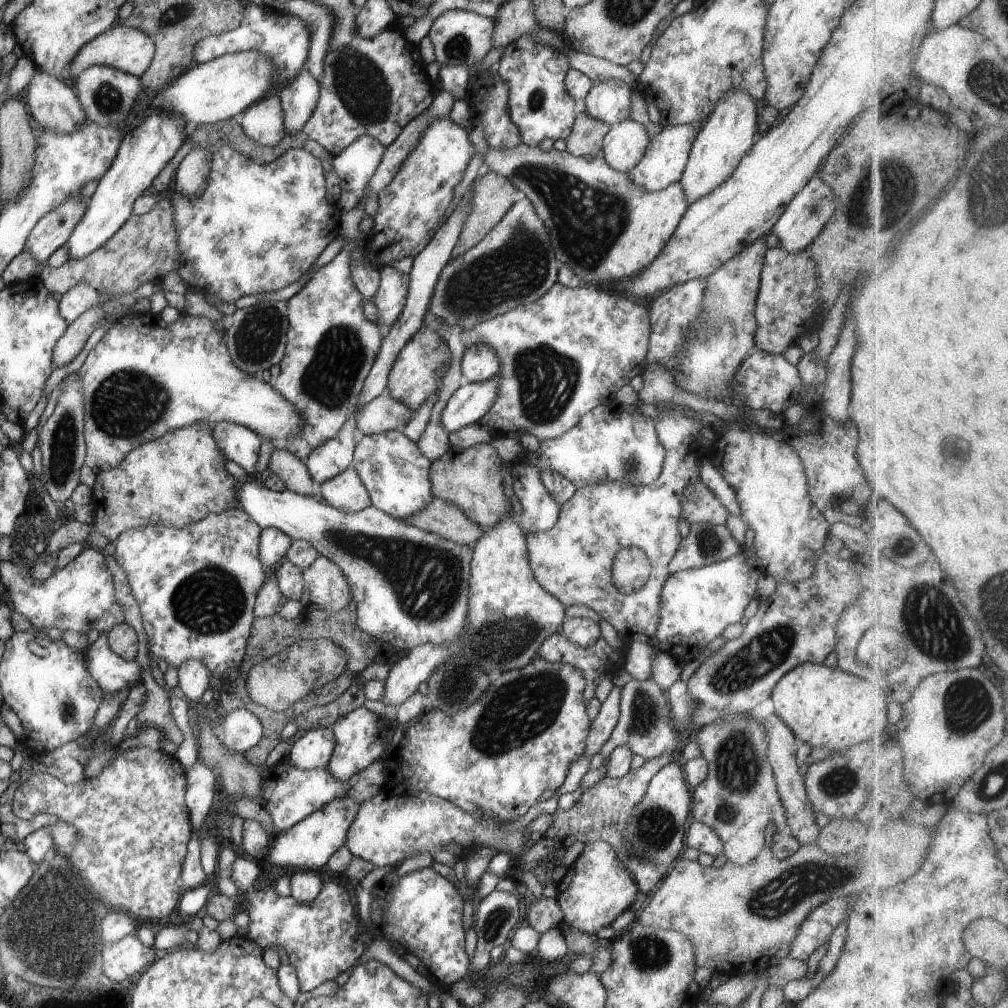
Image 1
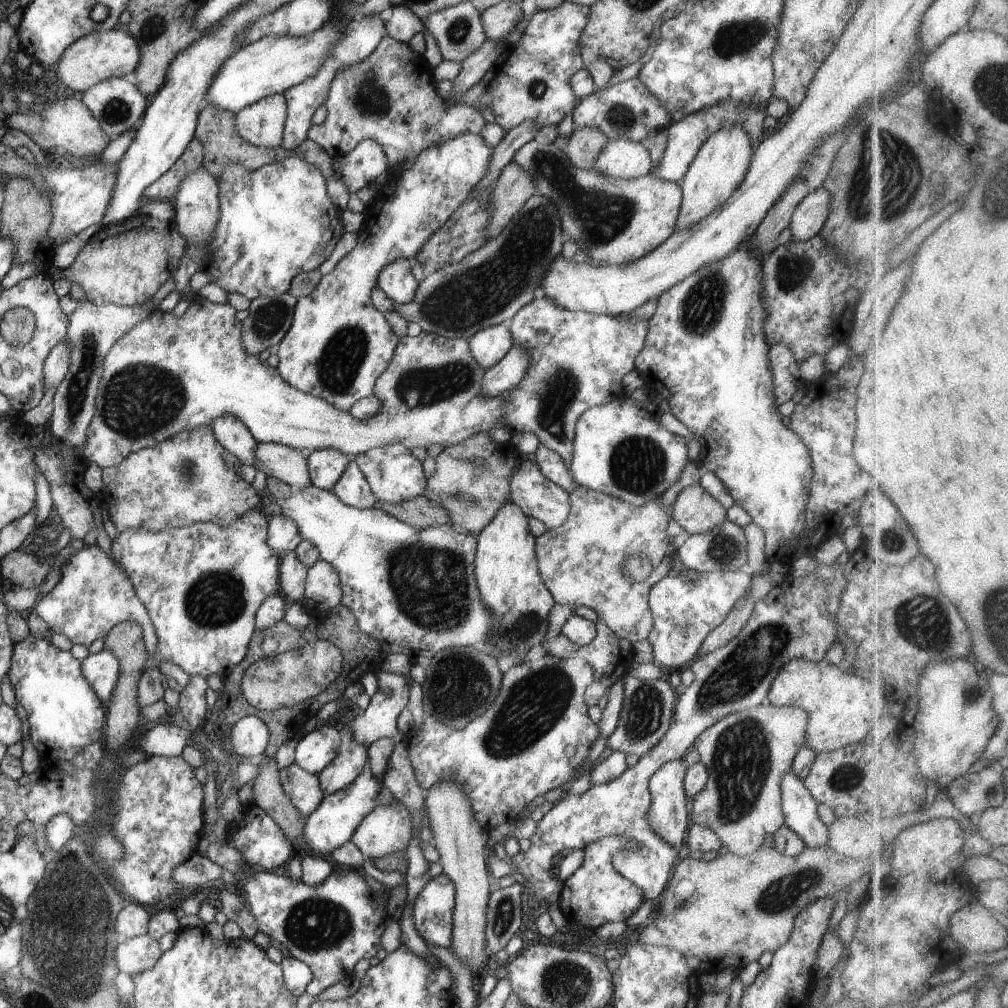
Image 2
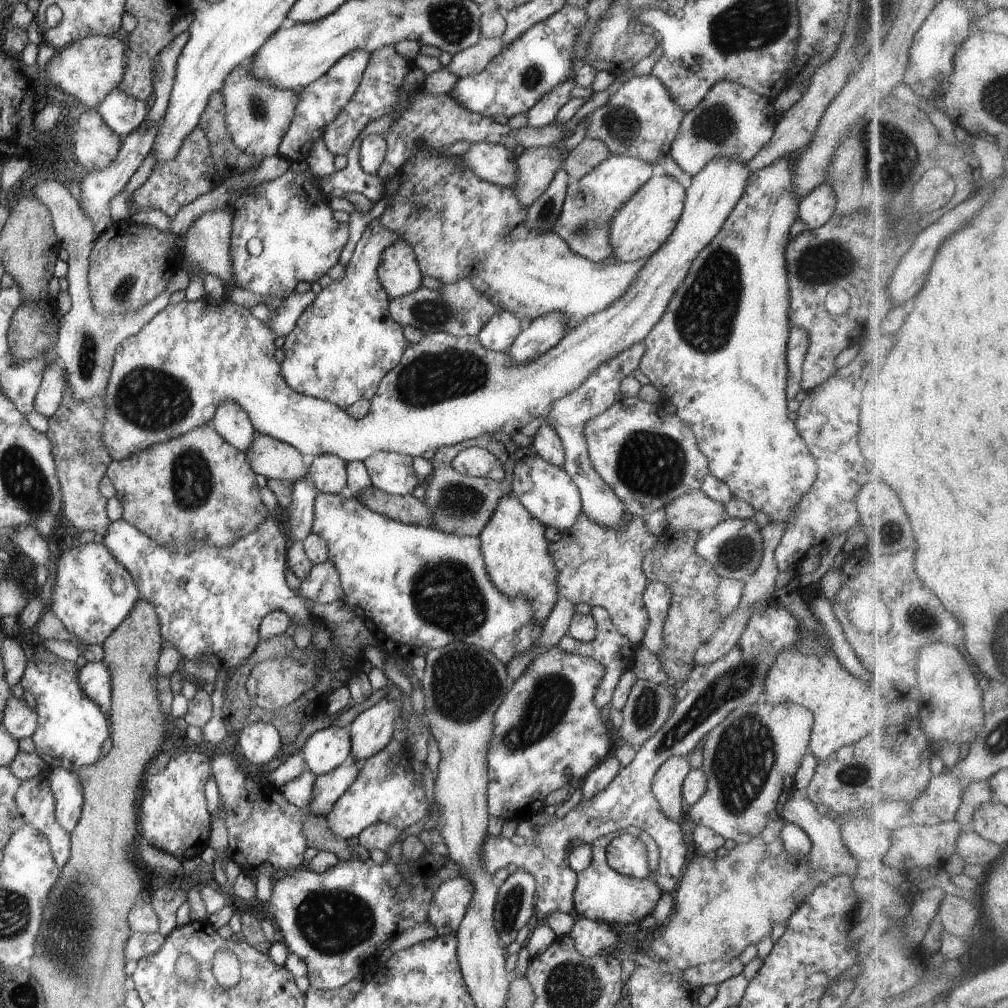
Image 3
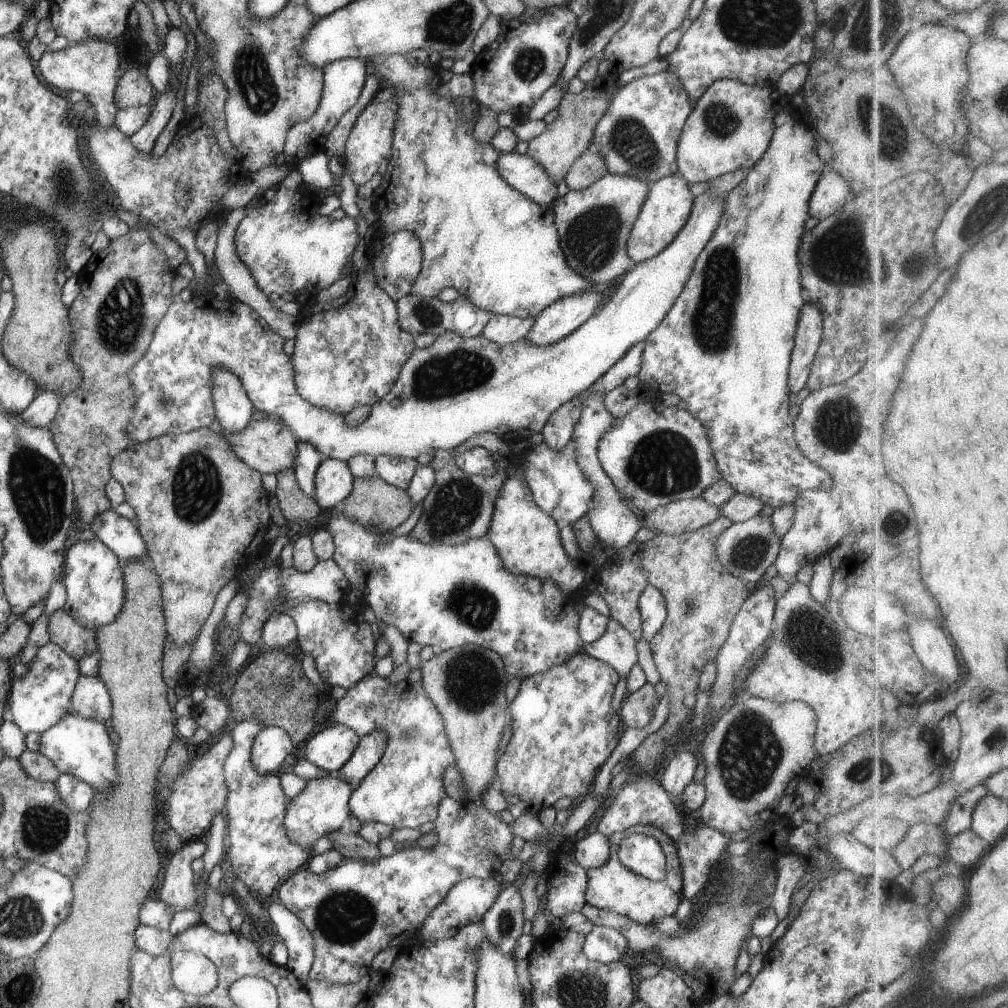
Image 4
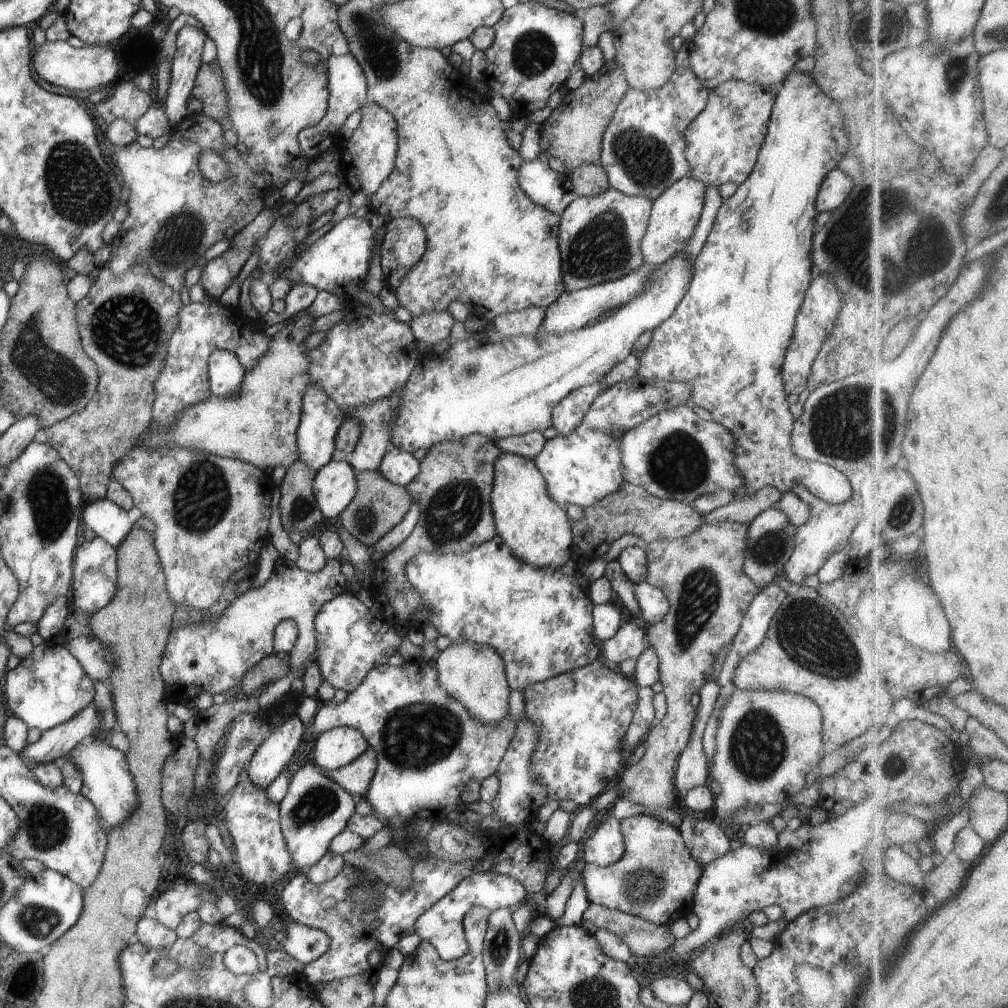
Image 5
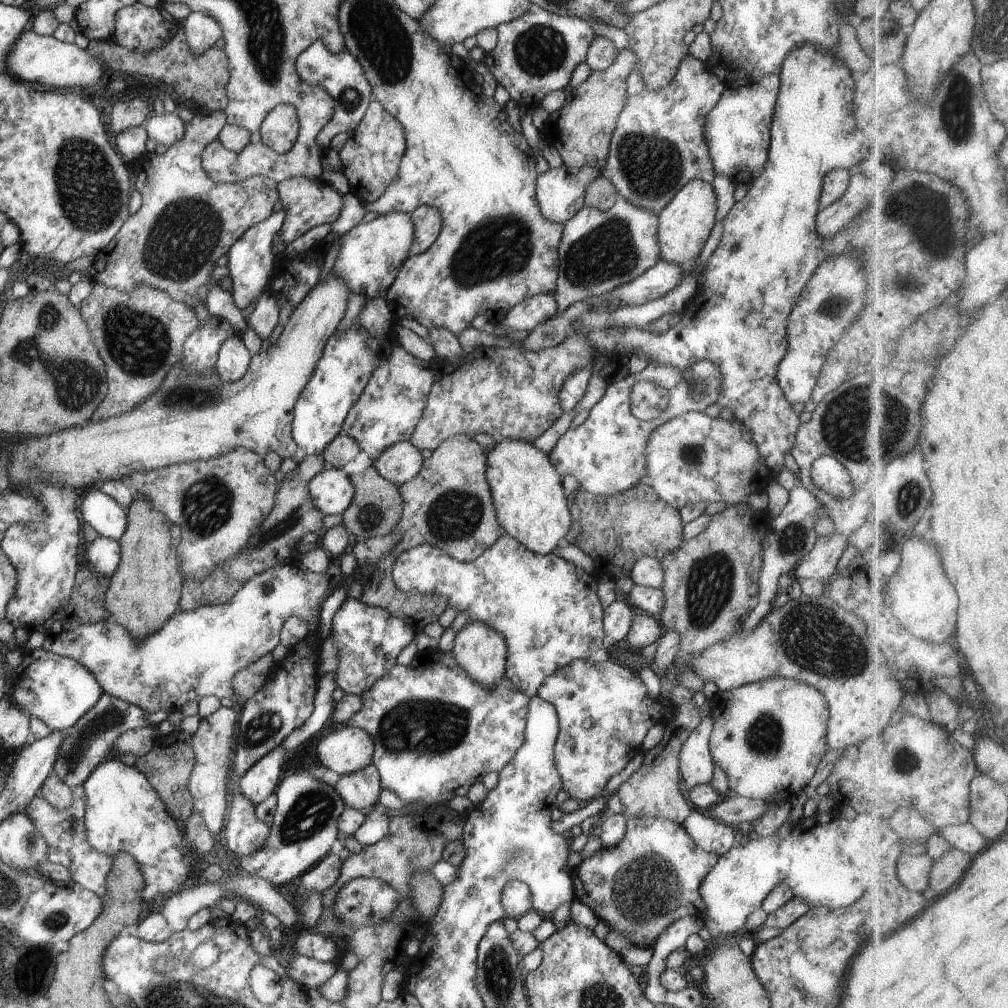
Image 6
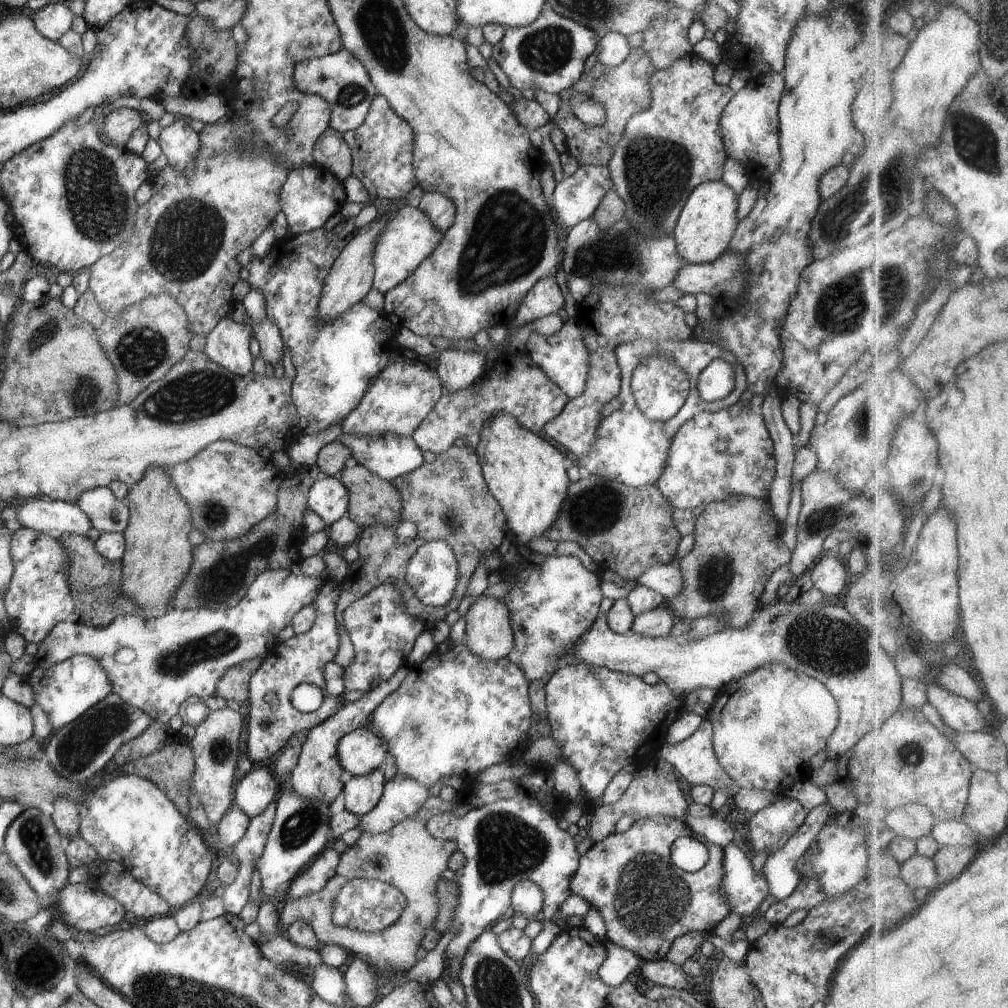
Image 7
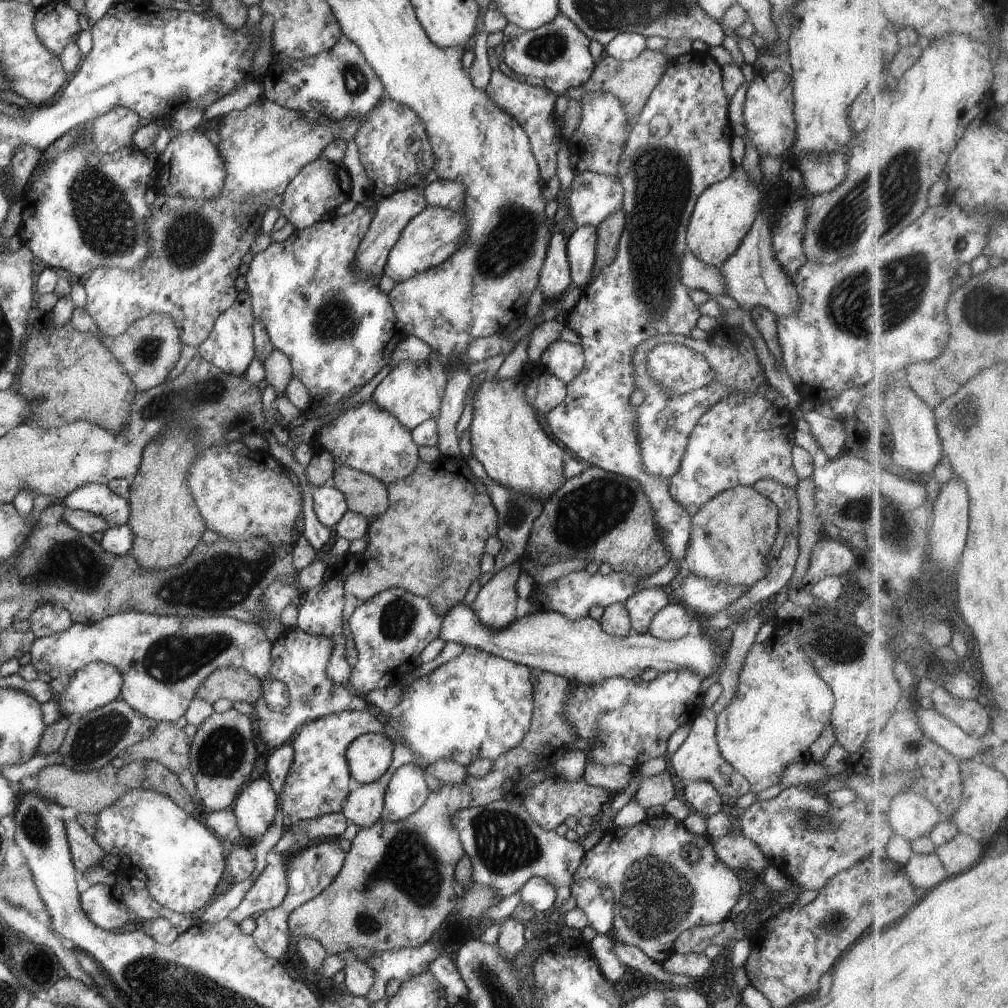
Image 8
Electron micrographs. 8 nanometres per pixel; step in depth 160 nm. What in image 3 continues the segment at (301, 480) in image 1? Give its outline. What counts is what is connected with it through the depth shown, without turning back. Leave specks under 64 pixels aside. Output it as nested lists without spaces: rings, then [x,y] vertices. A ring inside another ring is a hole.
[[[256,432],[245,453],[252,470],[267,479],[293,483],[309,472],[296,448],[262,433]]]

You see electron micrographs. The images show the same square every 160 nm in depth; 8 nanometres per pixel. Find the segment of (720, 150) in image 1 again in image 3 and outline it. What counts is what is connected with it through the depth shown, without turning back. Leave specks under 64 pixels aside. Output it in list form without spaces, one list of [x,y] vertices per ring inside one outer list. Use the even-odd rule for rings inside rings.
[[[726,156],[708,160],[708,164],[693,177],[691,186],[685,190],[685,205],[676,228],[668,240],[645,260],[627,293],[609,307],[587,316],[538,359],[514,364],[508,351],[487,349],[479,343],[478,337],[457,337],[445,332],[425,333],[418,344],[409,343],[399,364],[382,378],[370,400],[368,414],[361,419],[353,419],[343,408],[331,402],[292,390],[282,376],[281,364],[274,357],[277,334],[268,323],[256,319],[250,309],[234,303],[227,294],[219,299],[207,294],[195,301],[184,300],[168,305],[142,326],[138,334],[122,341],[116,348],[110,379],[103,395],[106,416],[100,436],[104,448],[108,448],[112,461],[126,460],[152,444],[209,424],[219,404],[226,401],[238,403],[248,413],[256,432],[293,446],[303,456],[331,454],[346,462],[365,461],[378,451],[422,457],[427,450],[477,439],[488,432],[506,432],[511,437],[523,432],[526,436],[534,436],[547,422],[554,401],[579,387],[602,363],[642,342],[658,324],[677,288],[684,282],[692,261],[714,240],[740,200],[750,174],[752,172],[747,164],[740,160]]]

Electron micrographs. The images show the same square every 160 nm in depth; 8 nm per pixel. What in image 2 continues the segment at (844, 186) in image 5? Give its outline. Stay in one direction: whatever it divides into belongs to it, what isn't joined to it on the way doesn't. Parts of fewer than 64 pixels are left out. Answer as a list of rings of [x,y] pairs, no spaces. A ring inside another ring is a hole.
[[[821,187],[796,204],[788,224],[794,241],[806,242],[820,233],[829,216],[830,202],[828,190]]]

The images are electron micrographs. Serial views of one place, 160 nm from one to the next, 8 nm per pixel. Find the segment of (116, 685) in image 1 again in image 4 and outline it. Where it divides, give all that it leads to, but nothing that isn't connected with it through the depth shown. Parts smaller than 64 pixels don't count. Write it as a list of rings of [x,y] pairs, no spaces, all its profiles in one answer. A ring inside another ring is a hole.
[[[81,674],[72,695],[69,712],[79,717],[109,724],[111,696],[107,686],[99,677],[89,677]]]

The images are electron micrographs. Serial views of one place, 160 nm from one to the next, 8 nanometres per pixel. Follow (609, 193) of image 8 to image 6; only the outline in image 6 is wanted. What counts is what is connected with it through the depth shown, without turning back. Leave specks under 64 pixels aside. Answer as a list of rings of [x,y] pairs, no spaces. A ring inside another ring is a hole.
[[[594,165],[580,168],[549,168],[539,174],[535,199],[546,220],[564,224],[585,204],[587,185],[601,175],[601,169]]]

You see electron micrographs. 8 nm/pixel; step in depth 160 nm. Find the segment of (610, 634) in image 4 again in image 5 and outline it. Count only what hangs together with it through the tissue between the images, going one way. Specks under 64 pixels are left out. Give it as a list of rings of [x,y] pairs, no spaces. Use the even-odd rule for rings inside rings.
[[[638,620],[621,624],[610,640],[600,642],[604,662],[615,671],[622,660],[637,659],[650,645],[647,632]]]

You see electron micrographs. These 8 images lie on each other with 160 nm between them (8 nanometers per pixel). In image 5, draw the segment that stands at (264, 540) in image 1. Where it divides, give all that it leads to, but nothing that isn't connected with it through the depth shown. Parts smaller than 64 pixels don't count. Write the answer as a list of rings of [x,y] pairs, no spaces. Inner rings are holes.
[[[310,383],[303,394],[301,402],[300,422],[296,431],[299,459],[305,462],[316,474],[325,464],[332,460],[335,440],[340,425],[344,422],[346,414],[329,396]]]

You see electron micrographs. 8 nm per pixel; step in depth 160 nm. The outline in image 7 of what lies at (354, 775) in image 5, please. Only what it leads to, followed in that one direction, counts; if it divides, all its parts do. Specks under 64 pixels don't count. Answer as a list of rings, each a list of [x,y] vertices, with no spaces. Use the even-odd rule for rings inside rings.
[[[379,768],[364,776],[353,776],[343,786],[345,810],[362,817],[380,800],[385,785],[385,774]]]

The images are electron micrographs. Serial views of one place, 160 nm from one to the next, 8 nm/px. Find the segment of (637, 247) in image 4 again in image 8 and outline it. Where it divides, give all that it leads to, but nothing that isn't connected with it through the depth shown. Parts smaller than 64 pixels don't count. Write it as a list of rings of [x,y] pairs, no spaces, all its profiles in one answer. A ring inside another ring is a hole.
[[[743,164],[734,166],[733,173],[728,178],[709,186],[698,197],[686,231],[687,250],[704,264],[715,266],[717,269],[721,267],[736,252],[741,240],[748,234],[760,208],[762,193],[762,186],[758,186],[749,177]]]

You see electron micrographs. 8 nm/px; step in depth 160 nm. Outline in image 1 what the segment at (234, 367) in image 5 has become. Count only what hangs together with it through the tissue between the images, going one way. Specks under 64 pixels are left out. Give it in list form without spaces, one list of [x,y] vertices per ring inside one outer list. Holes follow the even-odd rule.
[[[220,421],[212,430],[218,448],[227,460],[234,460],[249,476],[256,476],[256,461],[262,440],[249,428],[228,421]]]

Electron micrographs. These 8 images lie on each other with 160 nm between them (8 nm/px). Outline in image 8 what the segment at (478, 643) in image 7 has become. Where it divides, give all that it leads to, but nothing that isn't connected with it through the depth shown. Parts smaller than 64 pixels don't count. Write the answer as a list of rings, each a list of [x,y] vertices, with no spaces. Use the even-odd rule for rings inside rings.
[[[517,562],[505,566],[481,586],[471,607],[485,627],[499,631],[516,619],[516,581],[522,566]]]

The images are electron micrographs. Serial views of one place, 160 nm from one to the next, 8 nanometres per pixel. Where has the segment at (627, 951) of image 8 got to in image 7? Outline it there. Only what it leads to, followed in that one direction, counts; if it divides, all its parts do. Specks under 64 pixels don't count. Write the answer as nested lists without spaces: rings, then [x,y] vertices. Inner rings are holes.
[[[666,958],[659,961],[642,961],[639,964],[637,975],[654,982],[654,985],[669,989],[685,989],[686,980],[688,980],[681,966]]]

